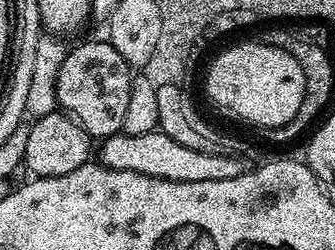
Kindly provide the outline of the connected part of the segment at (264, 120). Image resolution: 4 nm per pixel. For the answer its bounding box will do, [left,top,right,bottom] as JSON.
[204,40,306,130]

